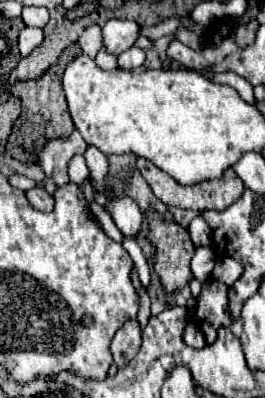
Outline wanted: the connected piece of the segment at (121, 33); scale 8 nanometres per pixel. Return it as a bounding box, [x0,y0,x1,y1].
[101,18,139,56]

